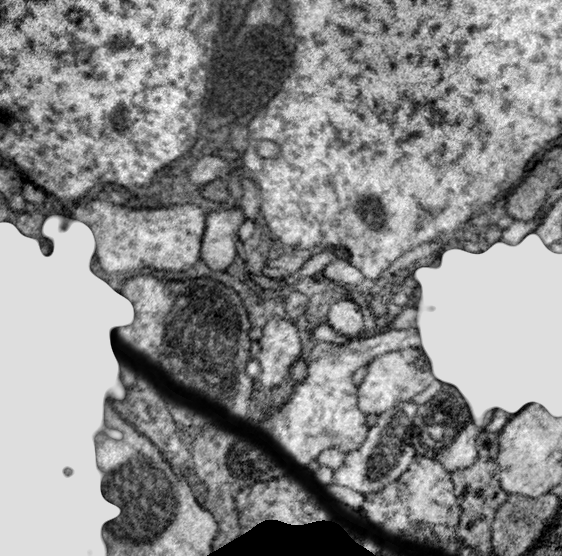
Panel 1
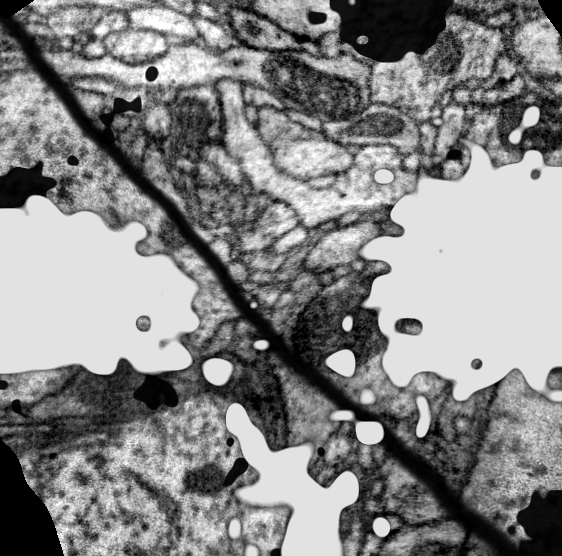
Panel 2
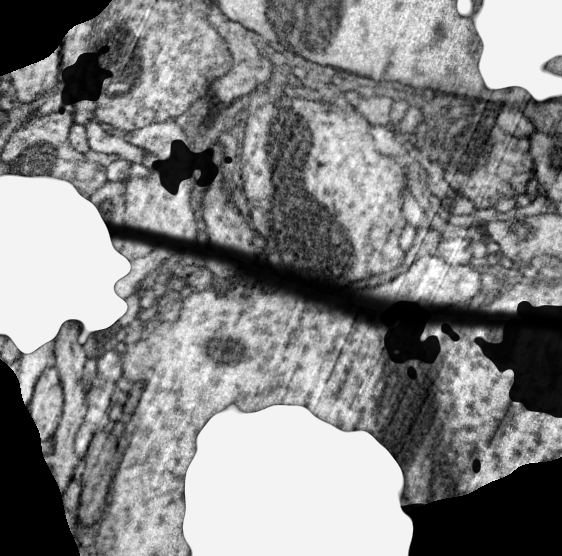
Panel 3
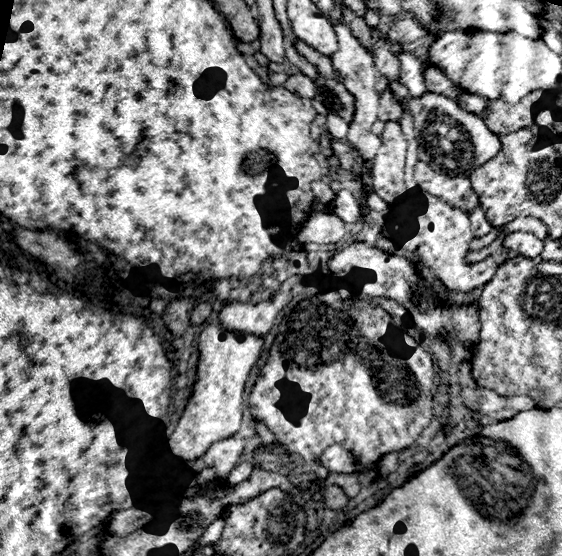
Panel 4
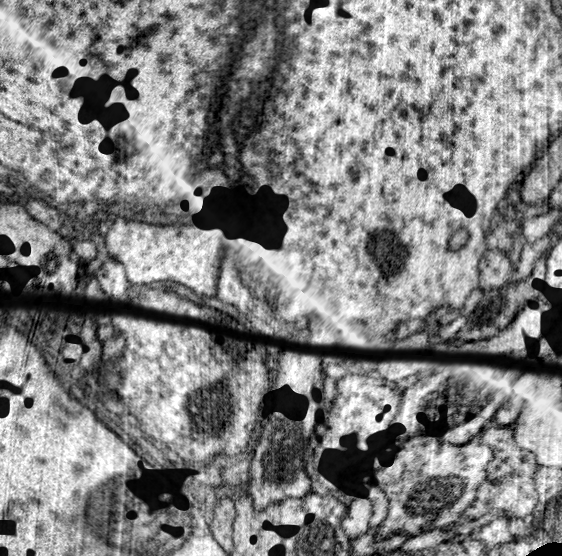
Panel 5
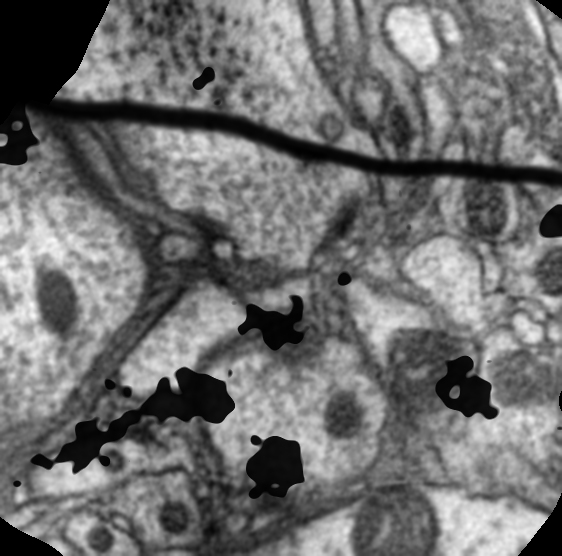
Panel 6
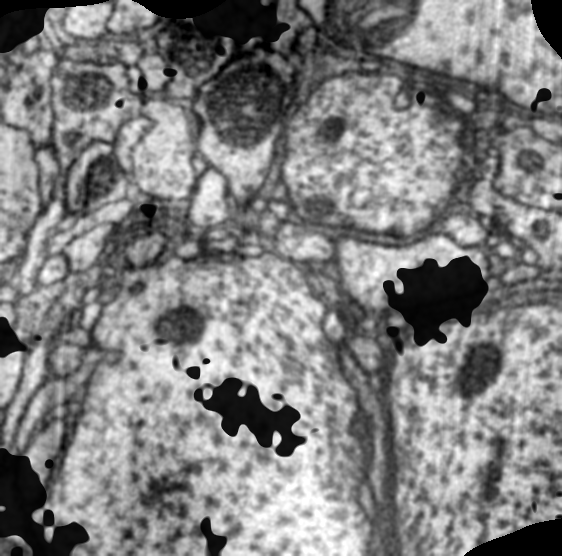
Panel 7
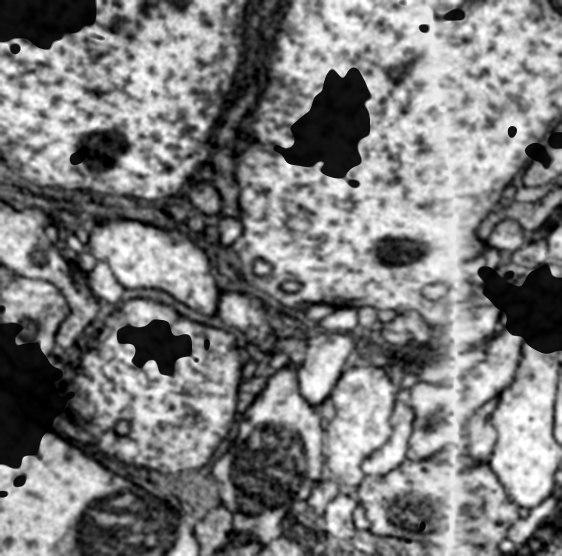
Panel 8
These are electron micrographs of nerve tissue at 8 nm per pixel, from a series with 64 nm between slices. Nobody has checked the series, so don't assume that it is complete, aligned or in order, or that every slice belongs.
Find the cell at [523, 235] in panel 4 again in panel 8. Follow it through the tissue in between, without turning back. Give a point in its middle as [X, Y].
[340, 523]

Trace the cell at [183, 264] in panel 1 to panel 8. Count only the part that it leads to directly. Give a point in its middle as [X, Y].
[139, 254]

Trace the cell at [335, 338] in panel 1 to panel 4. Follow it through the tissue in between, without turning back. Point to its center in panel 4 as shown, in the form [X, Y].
[323, 227]

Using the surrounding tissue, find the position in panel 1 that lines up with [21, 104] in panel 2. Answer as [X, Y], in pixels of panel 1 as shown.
[539, 104]

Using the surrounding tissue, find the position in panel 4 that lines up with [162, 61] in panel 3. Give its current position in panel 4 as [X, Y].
[525, 334]

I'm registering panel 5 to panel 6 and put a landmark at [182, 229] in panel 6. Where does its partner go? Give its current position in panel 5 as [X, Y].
[228, 179]

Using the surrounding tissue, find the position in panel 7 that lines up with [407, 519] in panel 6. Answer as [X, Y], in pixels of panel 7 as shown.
[353, 13]

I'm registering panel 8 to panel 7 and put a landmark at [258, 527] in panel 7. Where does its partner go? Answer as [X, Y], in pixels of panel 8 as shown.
[372, 77]

